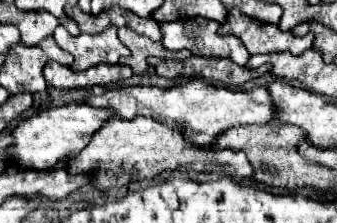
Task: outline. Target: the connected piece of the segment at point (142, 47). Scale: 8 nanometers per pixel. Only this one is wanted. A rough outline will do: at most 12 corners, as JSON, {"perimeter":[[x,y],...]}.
{"perimeter":[[119,28],[119,40],[131,50],[133,58],[149,56],[165,60],[185,60],[187,50],[171,52],[161,42]]}

